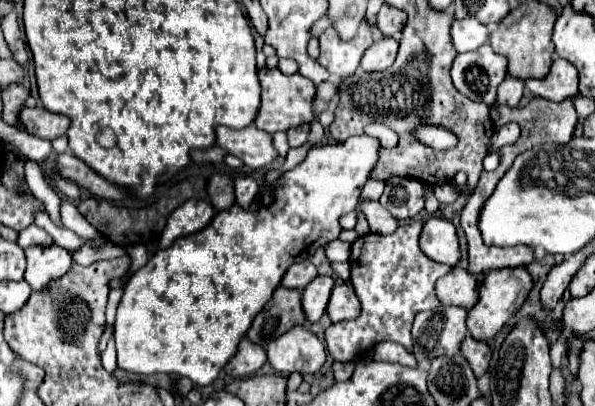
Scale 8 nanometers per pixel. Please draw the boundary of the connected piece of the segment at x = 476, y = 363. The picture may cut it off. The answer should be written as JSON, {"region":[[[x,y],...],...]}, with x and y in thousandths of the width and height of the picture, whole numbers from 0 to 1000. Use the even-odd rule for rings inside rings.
{"region":[[[792,825],[782,830],[778,850],[775,850],[775,865],[782,874],[782,884],[788,889],[795,919],[802,929],[808,929],[818,909],[822,909],[822,889],[825,889],[825,860],[815,840],[802,840],[795,835]]]}

